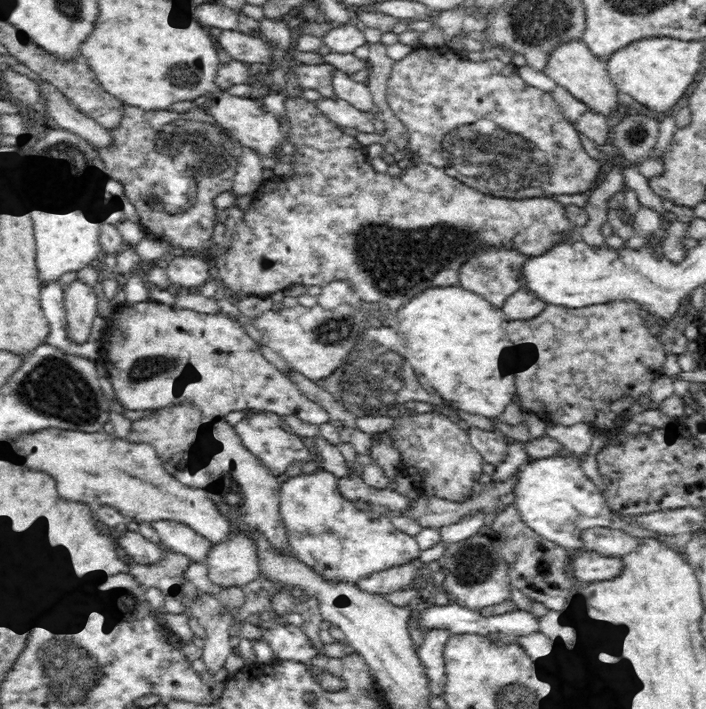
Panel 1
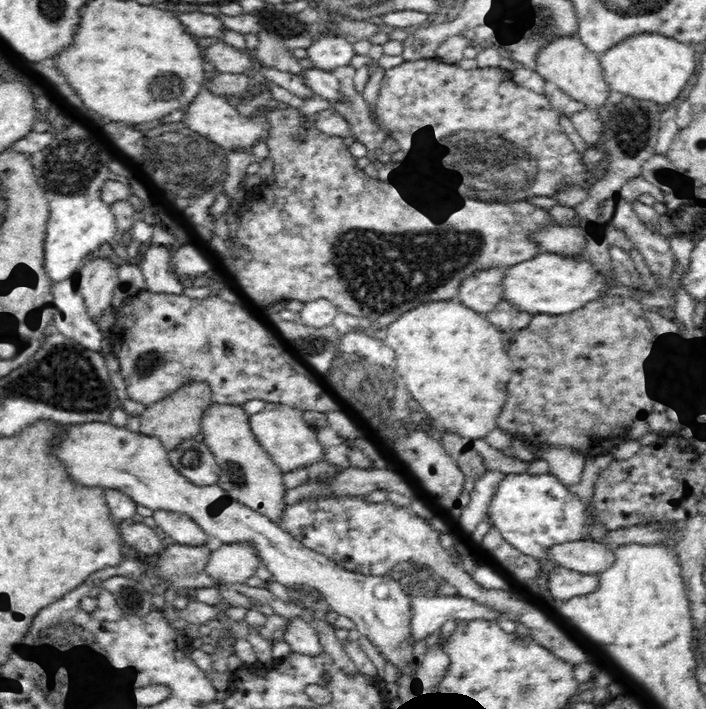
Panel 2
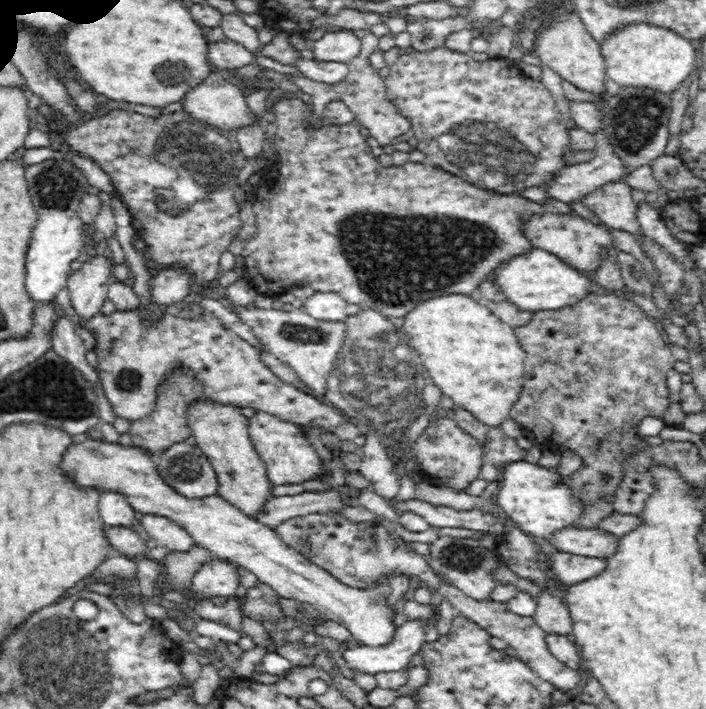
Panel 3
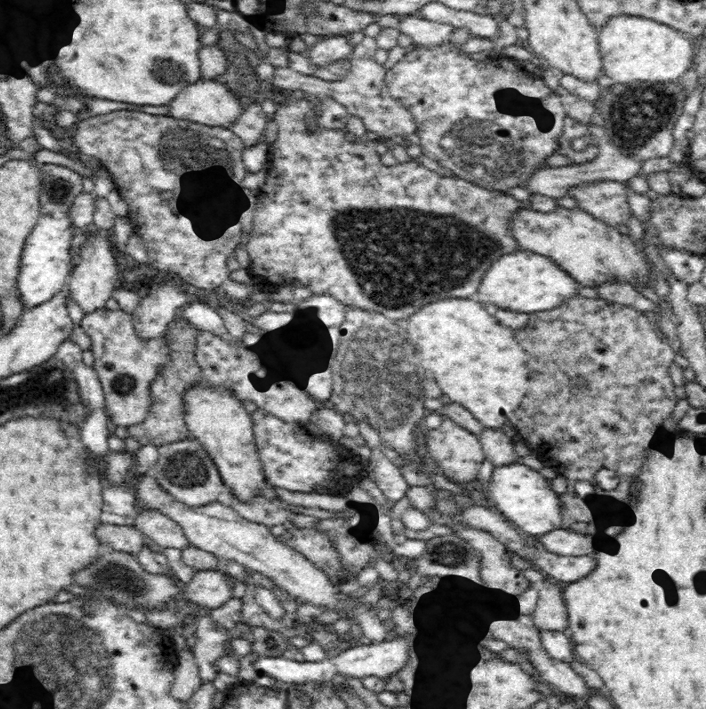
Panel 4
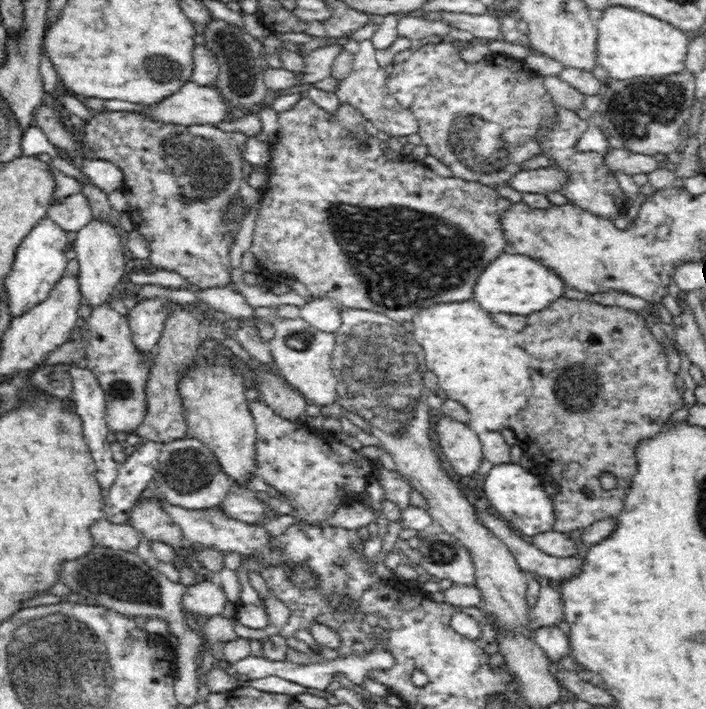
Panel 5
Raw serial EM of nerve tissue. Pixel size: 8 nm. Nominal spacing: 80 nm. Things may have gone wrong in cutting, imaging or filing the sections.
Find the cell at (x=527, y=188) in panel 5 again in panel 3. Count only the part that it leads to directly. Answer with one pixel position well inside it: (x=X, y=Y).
(x=579, y=180)

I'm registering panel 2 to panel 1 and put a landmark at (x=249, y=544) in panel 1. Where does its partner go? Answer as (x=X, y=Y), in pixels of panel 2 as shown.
(x=257, y=536)

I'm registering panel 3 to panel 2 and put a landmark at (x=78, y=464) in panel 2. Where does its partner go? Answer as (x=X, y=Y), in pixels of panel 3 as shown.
(x=68, y=473)

